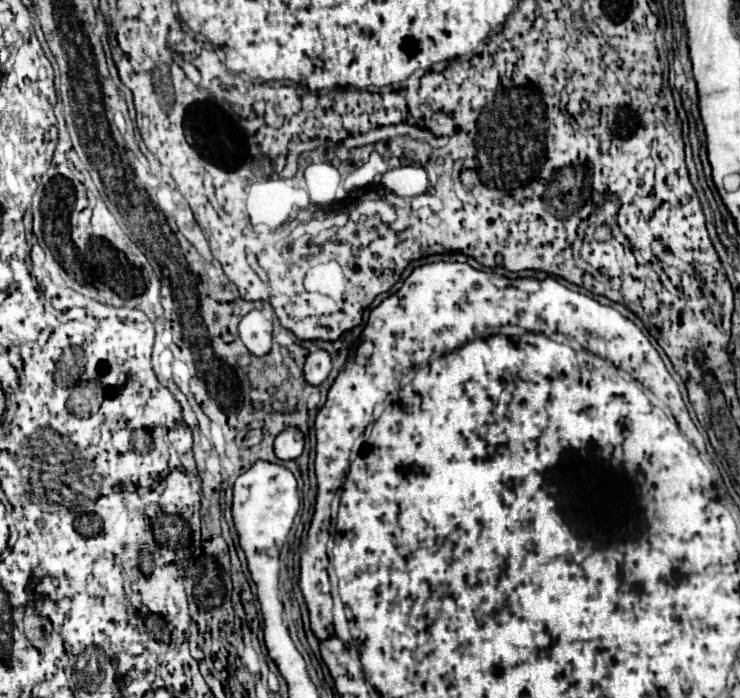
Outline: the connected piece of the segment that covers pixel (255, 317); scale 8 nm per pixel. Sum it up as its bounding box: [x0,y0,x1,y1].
[238,310,272,356]

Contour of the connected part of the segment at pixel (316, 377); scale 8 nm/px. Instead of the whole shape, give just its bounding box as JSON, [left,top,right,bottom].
[304,350,332,386]

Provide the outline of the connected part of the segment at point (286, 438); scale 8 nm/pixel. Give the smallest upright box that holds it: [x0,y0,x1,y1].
[274,428,304,460]

